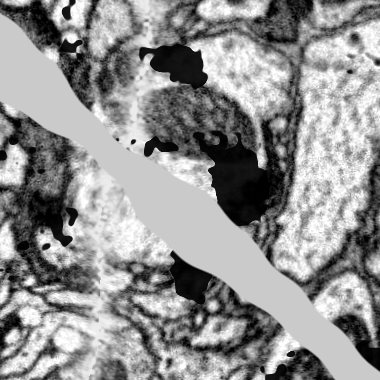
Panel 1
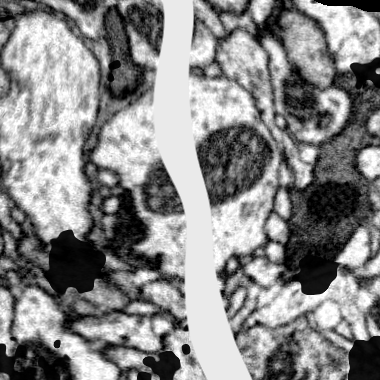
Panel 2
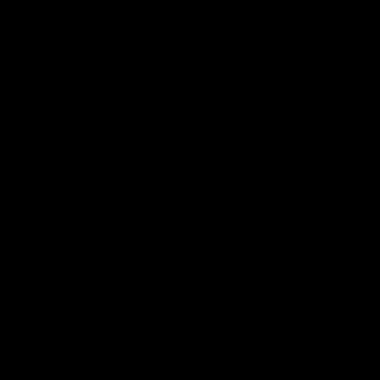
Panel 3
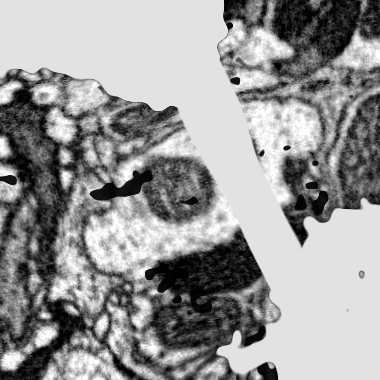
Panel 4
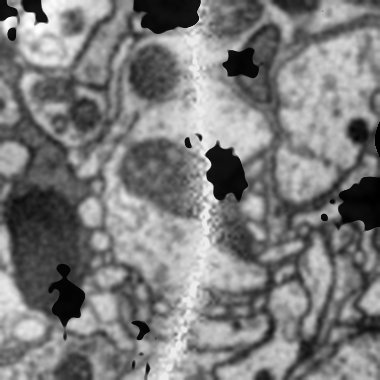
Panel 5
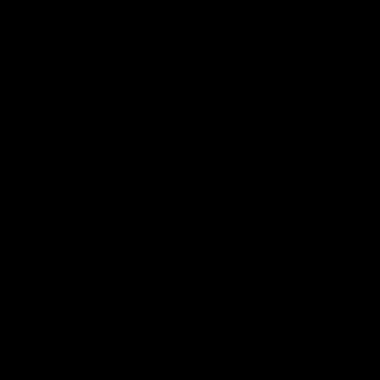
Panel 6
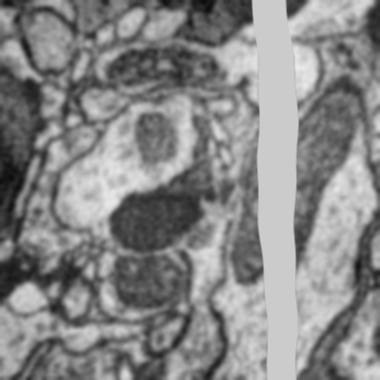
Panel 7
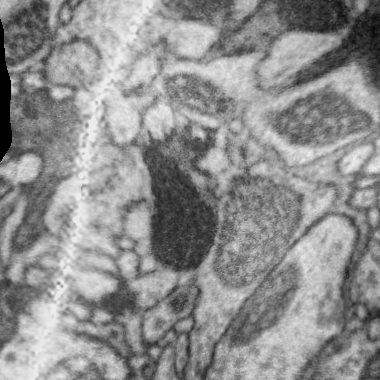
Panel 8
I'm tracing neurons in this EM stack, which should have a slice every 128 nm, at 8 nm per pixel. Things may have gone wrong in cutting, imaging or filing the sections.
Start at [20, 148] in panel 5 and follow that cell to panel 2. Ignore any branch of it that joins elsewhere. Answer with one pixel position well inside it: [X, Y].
[373, 164]

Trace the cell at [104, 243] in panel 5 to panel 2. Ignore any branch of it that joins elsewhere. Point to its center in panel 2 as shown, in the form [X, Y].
[277, 231]

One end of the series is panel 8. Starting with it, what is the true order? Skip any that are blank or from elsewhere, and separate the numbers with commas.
8, 7, 4, 1, 2, 5

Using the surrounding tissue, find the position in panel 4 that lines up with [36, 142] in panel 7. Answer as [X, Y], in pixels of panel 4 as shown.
[50, 178]

